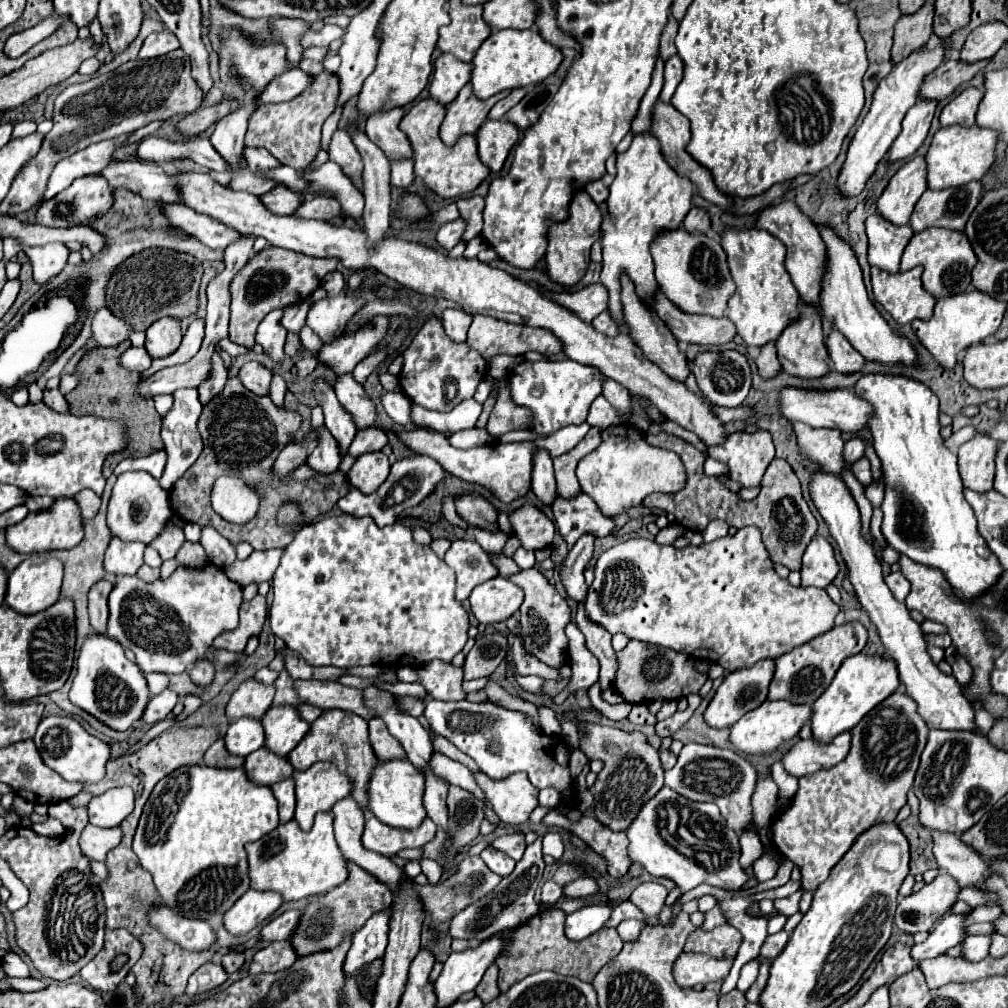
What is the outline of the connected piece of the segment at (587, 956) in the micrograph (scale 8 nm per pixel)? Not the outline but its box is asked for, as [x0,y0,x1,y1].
[496,908,624,992]

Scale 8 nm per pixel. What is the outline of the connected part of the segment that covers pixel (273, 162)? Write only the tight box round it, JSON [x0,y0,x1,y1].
[244,148,280,172]

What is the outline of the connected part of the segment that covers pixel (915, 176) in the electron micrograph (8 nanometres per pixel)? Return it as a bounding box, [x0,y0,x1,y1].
[876,156,926,226]

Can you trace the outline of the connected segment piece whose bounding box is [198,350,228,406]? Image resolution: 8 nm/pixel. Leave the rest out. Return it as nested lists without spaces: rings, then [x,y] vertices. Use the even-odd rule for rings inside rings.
[[[216,350],[212,354],[212,368],[210,368],[206,380],[202,382],[202,386],[198,388],[199,400],[203,406],[216,394],[220,394],[224,384],[226,384],[226,378],[228,378],[228,372],[226,372],[226,366],[224,366],[224,360],[220,358],[220,352]]]

